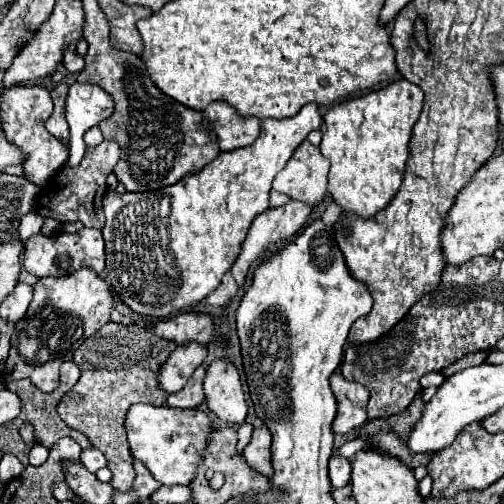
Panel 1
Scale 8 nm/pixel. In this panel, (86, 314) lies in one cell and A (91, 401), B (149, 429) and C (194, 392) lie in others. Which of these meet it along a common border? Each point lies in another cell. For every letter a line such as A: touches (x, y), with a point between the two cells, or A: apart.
A: touches (86, 338)
B: apart
C: apart

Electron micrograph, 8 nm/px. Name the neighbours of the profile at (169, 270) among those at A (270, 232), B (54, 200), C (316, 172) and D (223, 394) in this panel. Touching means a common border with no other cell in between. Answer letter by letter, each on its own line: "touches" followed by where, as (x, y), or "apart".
A: touches (246, 236)
B: touches (103, 211)
C: touches (286, 163)
D: apart

